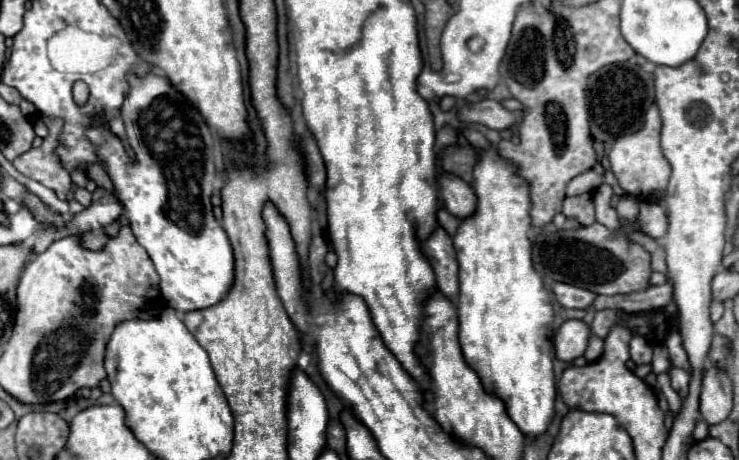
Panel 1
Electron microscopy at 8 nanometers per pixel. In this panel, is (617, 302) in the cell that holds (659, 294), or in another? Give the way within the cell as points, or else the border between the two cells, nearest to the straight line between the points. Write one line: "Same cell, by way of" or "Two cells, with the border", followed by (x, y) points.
Same cell, by way of (639, 304)

